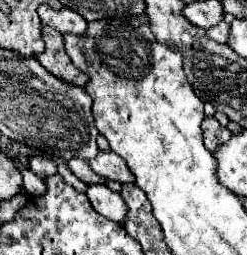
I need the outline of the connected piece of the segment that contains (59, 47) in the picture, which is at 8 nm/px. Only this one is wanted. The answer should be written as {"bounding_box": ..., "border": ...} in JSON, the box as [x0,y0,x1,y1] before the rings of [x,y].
{"bounding_box":[35,27,87,85],"border":[[[43,27],[43,41],[45,41],[45,51],[41,55],[37,55],[35,59],[53,75],[57,75],[59,79],[73,83],[73,85],[85,85],[87,75],[81,73],[69,59],[69,55],[65,53],[65,43],[63,43],[63,35],[53,29],[53,27]]]}

